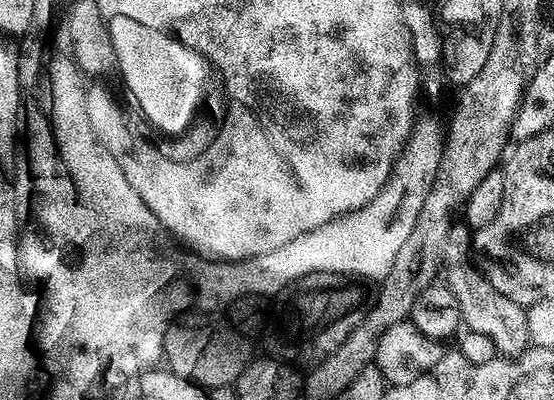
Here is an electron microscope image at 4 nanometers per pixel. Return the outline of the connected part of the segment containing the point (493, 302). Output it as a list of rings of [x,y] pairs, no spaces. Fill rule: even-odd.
[[[465,258],[458,262],[446,261],[443,266],[443,282],[455,296],[455,304],[459,304],[464,329],[483,332],[490,337],[498,355],[516,356],[530,345],[526,307],[515,304],[515,300],[507,300],[507,296],[495,289],[474,263],[472,266]]]

